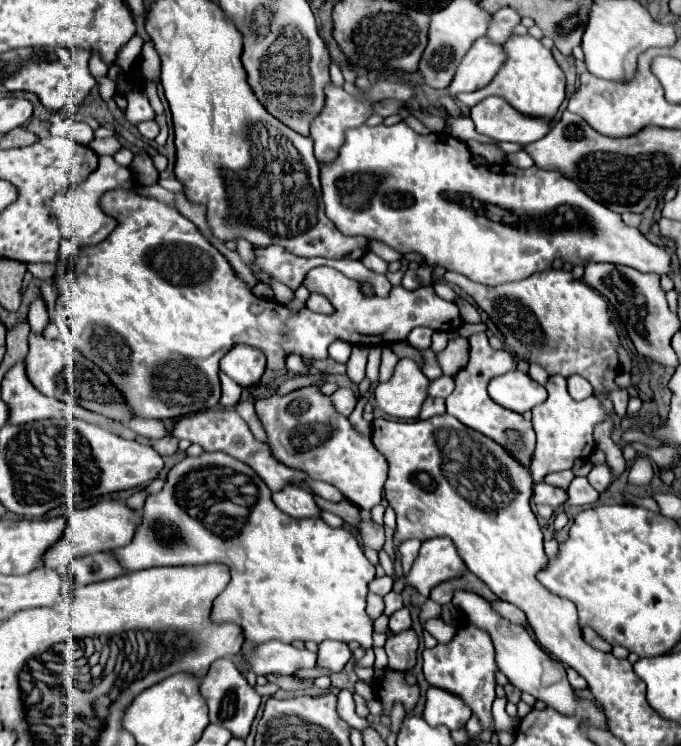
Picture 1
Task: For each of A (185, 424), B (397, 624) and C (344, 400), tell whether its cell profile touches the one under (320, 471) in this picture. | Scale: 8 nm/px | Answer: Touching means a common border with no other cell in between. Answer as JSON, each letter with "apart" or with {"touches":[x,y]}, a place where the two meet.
{"A":{"touches":[283,462]},"B":"apart","C":{"touches":[335,409]}}

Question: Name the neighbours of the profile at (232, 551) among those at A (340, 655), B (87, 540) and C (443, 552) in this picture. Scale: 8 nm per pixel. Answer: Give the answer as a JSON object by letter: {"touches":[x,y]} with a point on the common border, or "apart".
{"A":{"touches":[333,640]},"B":{"touches":[133,535]},"C":"apart"}

